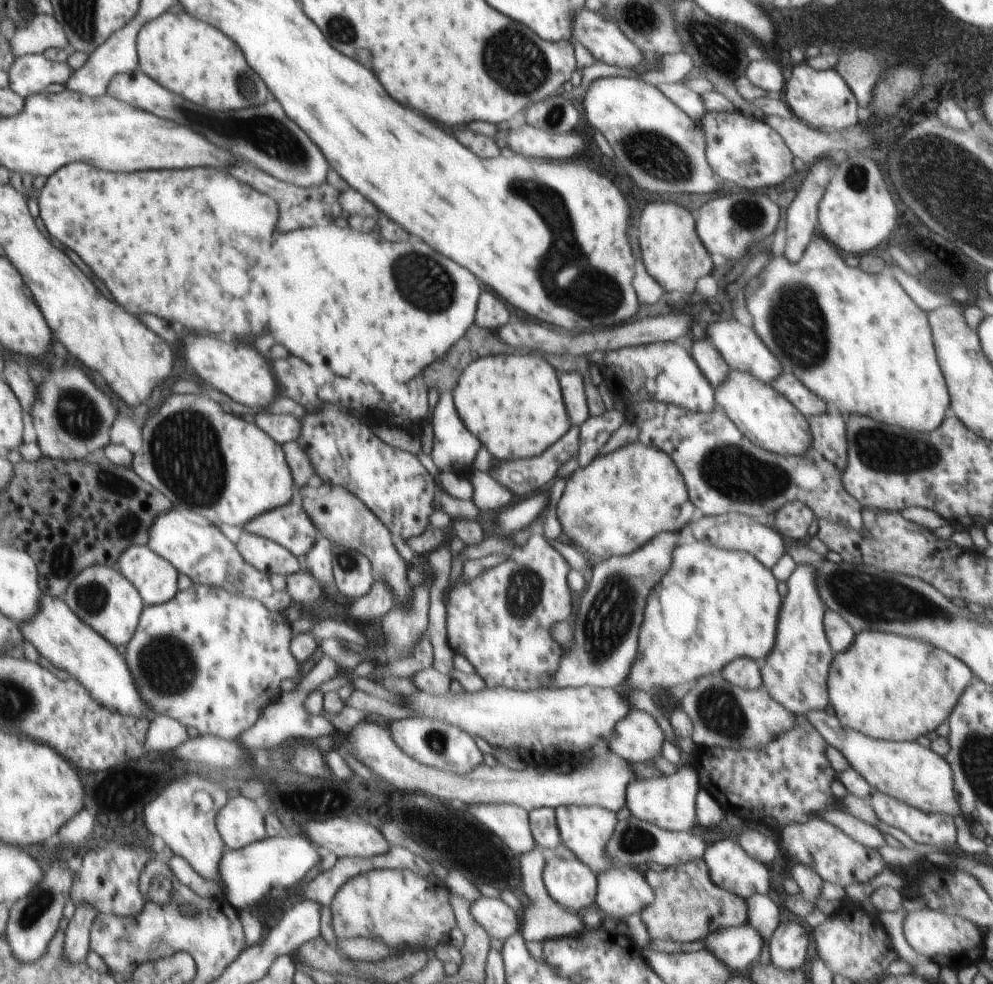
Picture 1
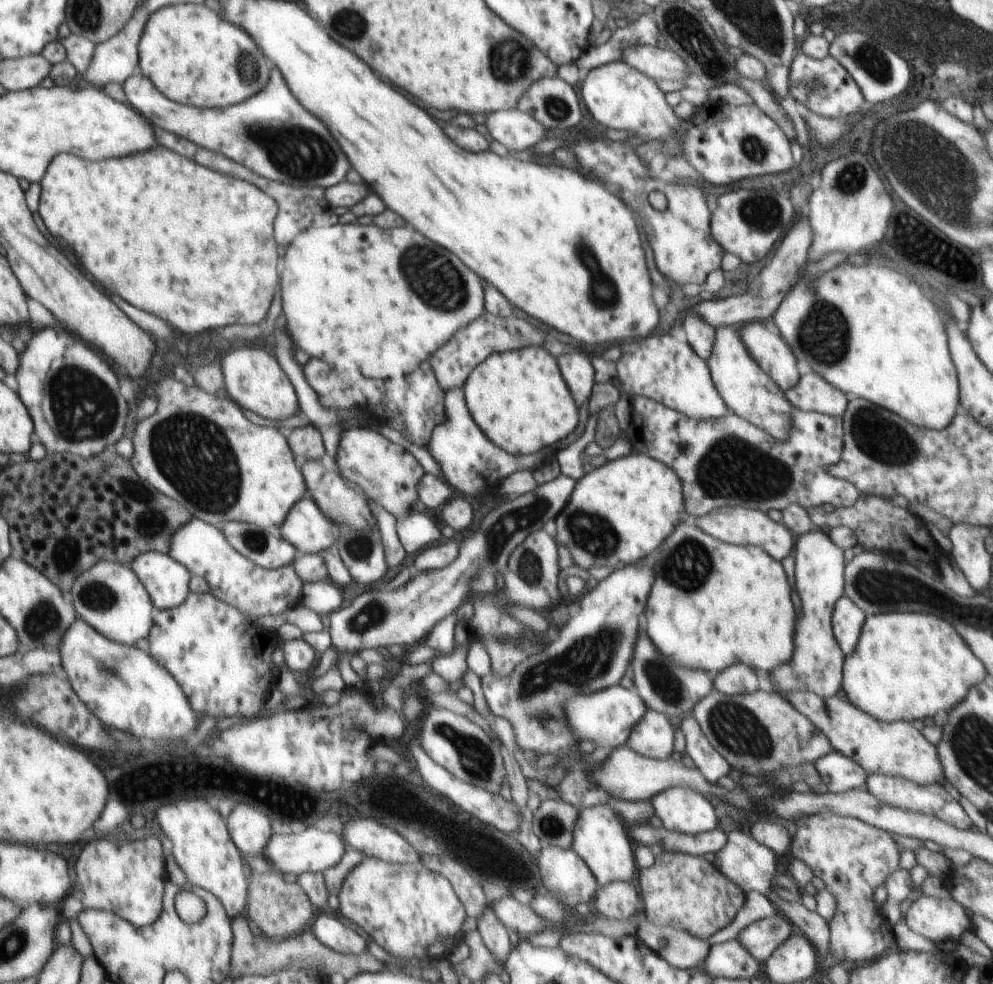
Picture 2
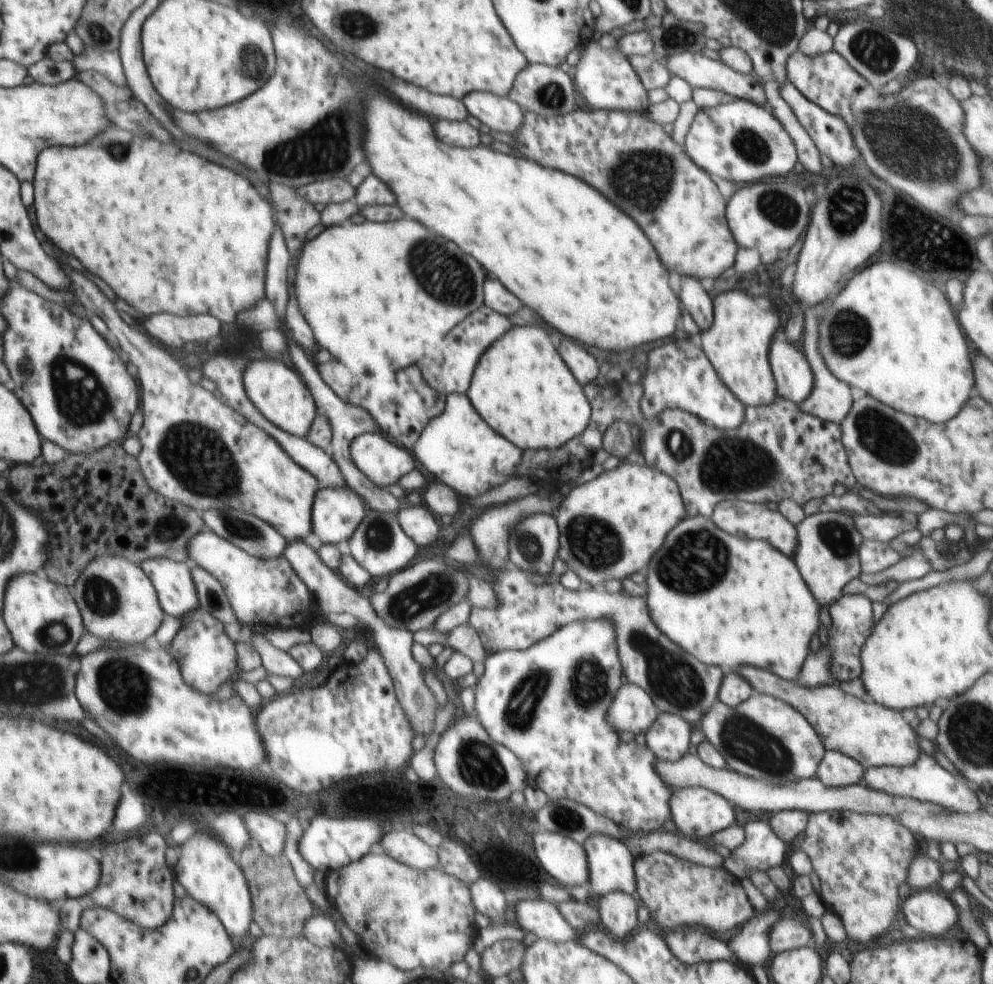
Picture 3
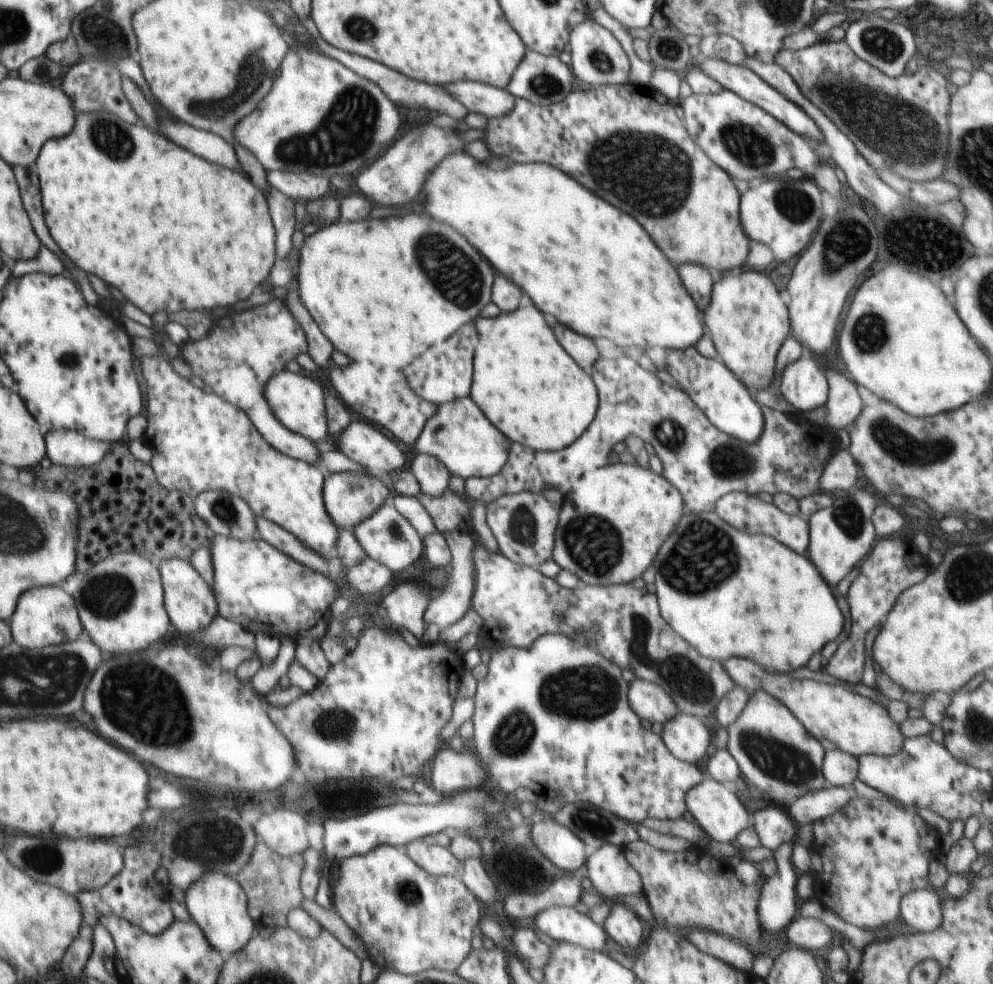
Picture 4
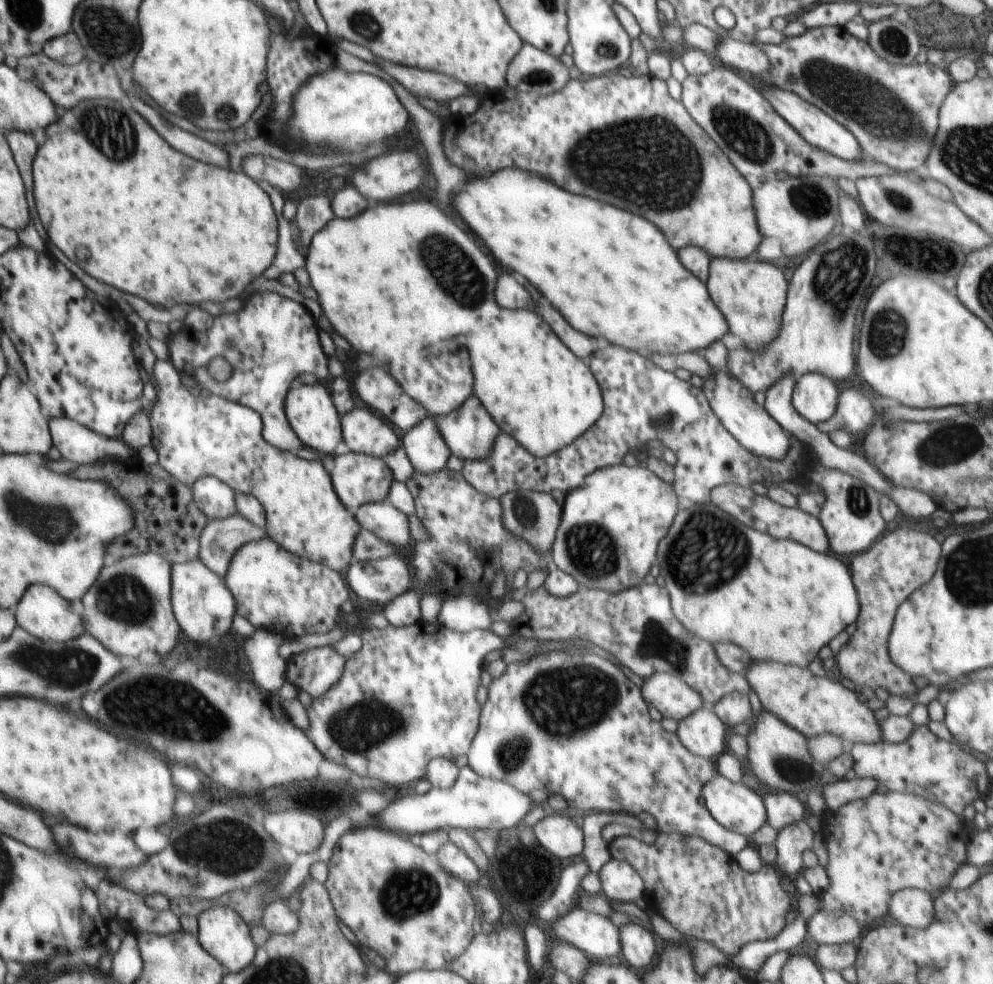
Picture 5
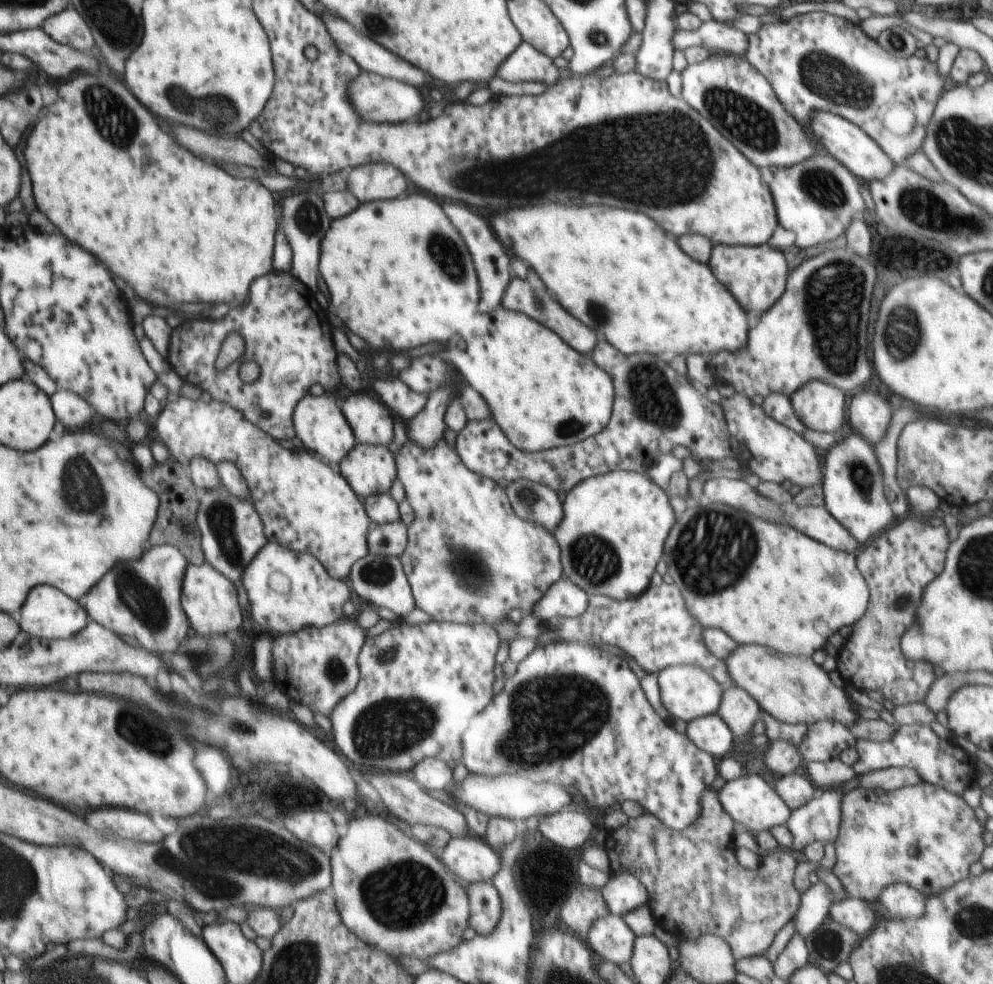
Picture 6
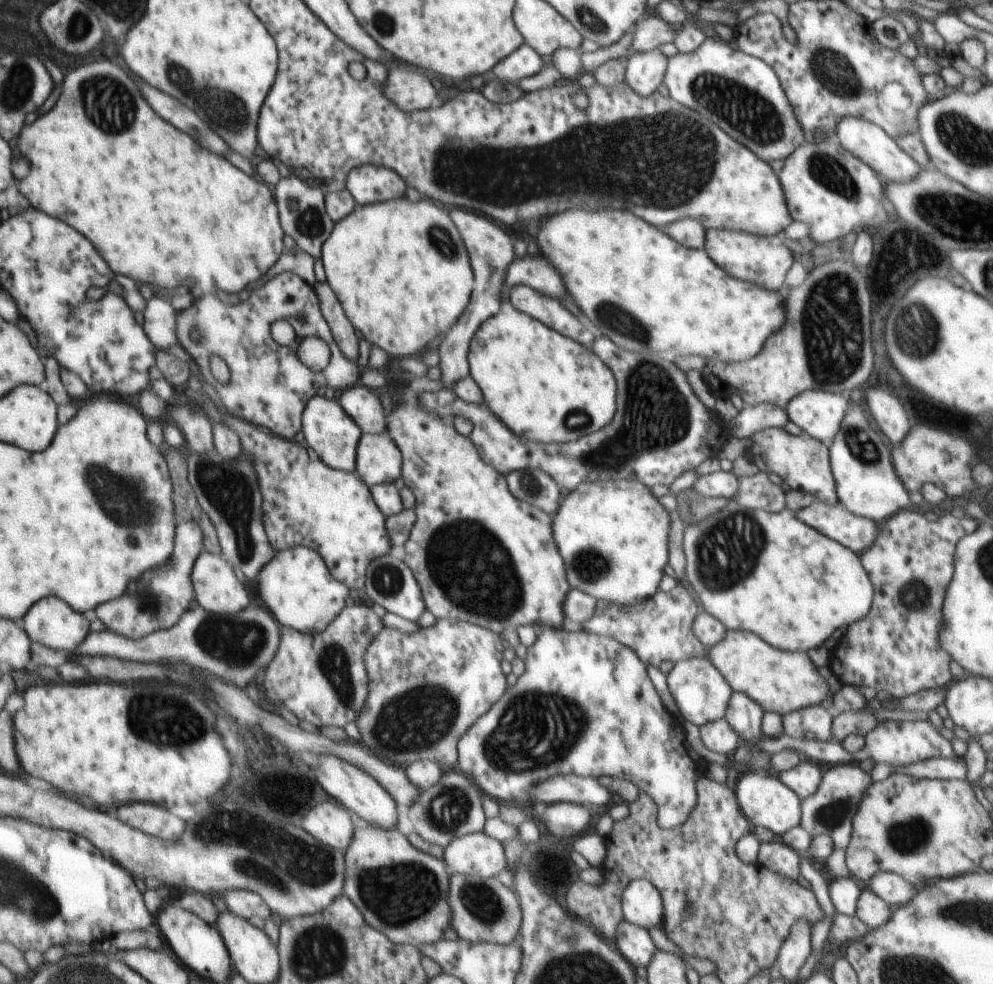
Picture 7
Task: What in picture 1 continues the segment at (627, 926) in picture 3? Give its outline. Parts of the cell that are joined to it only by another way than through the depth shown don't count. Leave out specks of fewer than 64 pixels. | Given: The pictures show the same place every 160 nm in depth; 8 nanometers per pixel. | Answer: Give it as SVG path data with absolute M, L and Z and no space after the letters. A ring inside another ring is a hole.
M623 865L596 876L594 908L606 917L624 920L640 914L654 902L654 892L646 882L643 869Z

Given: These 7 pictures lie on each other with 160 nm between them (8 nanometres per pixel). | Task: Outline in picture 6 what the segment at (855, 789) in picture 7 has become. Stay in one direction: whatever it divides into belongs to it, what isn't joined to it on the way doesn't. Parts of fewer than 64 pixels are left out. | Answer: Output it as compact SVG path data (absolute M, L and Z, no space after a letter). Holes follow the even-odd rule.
M827 788L819 790L804 806L794 809L786 824L793 838L790 849L802 852L806 845L816 841L833 843L841 825L842 799L840 792ZM818 881L801 896L801 905L796 911L794 922L796 922L796 933L804 938L813 932L829 916L828 909L833 903L831 890L822 882Z

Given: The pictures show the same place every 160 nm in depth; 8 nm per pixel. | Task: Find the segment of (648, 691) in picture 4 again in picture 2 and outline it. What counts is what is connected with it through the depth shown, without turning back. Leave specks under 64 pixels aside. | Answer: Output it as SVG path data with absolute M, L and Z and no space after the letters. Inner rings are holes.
M614 685L594 694L582 694L582 696L578 694L570 698L570 702L566 702L564 710L570 722L570 730L574 730L574 734L582 744L590 742L595 750L625 746L634 726L648 712L647 705L634 688L622 688L620 685Z

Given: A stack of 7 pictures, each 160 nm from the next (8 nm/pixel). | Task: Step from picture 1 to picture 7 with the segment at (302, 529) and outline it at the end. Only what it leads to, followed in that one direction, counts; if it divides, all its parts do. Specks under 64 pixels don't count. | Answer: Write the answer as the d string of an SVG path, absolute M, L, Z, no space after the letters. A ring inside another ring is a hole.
M384 432L379 435L362 434L355 454L355 472L368 488L374 485L393 483L401 476L402 455L395 442Z

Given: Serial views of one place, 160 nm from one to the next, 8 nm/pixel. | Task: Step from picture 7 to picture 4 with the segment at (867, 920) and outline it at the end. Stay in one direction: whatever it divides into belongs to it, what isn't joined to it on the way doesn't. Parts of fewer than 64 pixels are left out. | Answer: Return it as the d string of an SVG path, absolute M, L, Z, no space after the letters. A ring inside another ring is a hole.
M798 915L786 926L783 936L786 936L792 944L800 946L801 949L814 952L814 950L820 950L831 944L830 929L819 920Z

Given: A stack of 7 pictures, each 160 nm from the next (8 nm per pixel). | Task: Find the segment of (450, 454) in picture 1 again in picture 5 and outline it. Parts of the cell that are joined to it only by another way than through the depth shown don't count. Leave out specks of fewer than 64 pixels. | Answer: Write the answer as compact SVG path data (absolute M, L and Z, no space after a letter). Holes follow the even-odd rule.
M474 394L467 398L455 411L450 411L446 416L441 418L434 415L433 421L451 454L463 461L486 459L493 449L494 439L501 432L501 428L494 422L481 400Z

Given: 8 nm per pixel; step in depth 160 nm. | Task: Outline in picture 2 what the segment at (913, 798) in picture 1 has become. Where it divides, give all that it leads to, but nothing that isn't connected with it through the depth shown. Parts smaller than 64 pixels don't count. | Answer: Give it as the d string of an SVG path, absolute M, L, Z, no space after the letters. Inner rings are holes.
M790 692L783 695L788 702L806 716L828 738L833 751L856 762L865 772L870 774L888 774L898 778L906 778L914 784L944 785L944 770L938 760L937 748L914 728L910 722L880 722L858 706L854 706L846 698L830 696L820 698L808 692Z

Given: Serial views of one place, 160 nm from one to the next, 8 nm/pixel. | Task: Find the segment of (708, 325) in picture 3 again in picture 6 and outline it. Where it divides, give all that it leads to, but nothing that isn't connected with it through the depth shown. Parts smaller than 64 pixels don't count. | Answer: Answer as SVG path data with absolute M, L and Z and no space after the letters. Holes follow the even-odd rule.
M697 234L682 235L679 238L680 248L686 254L690 254L696 262L707 264L714 276L753 319L758 319L762 313L770 310L784 294L789 277L788 264L784 254L780 253L778 248L768 244L758 246L714 245L708 237Z

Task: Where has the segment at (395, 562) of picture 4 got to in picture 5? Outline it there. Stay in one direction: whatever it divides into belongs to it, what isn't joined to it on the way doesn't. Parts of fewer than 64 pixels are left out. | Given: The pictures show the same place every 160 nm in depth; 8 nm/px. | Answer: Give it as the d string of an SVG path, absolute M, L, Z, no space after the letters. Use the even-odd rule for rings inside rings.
M388 501L362 505L352 515L362 529L390 543L397 552L404 552L416 542L410 537L408 517Z

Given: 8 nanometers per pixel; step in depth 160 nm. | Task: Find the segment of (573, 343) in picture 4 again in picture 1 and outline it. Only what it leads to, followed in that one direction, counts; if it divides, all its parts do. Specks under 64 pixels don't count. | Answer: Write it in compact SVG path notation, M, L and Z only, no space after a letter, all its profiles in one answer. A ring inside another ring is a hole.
M562 372L559 384L570 423L572 426L582 425L590 417L582 374L580 372Z

